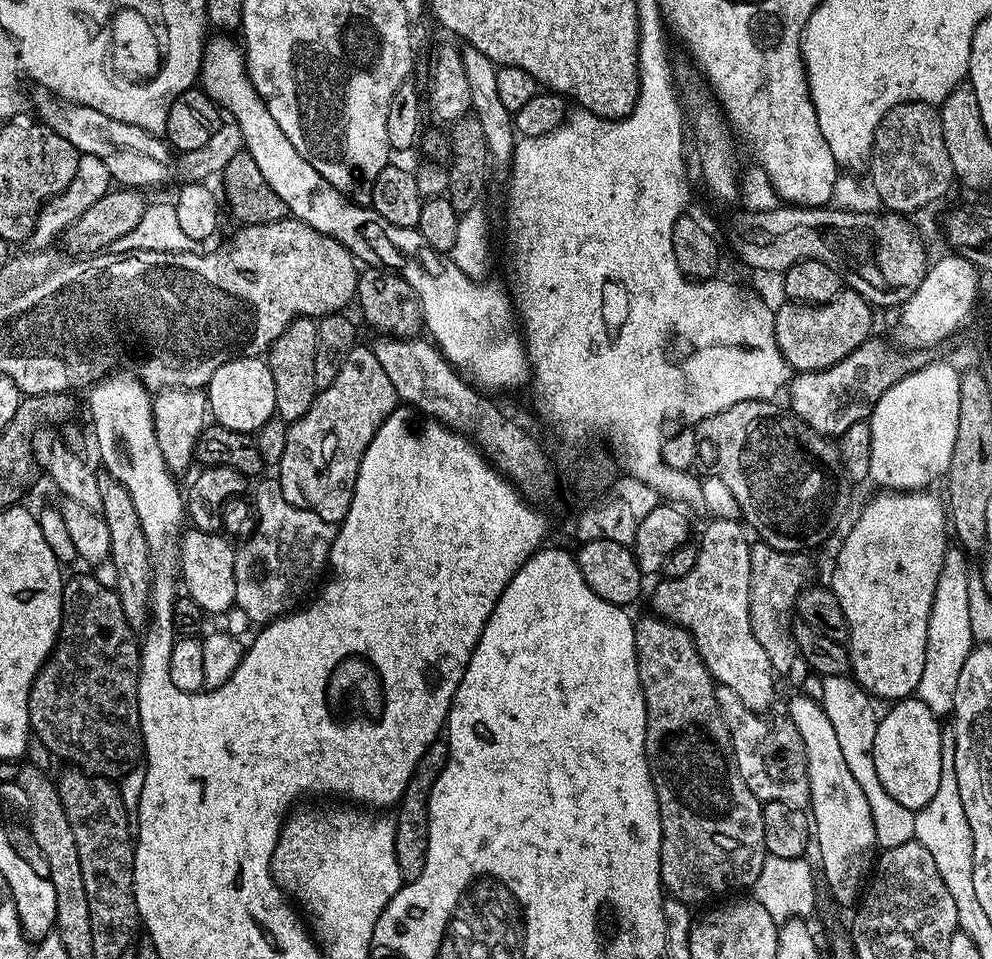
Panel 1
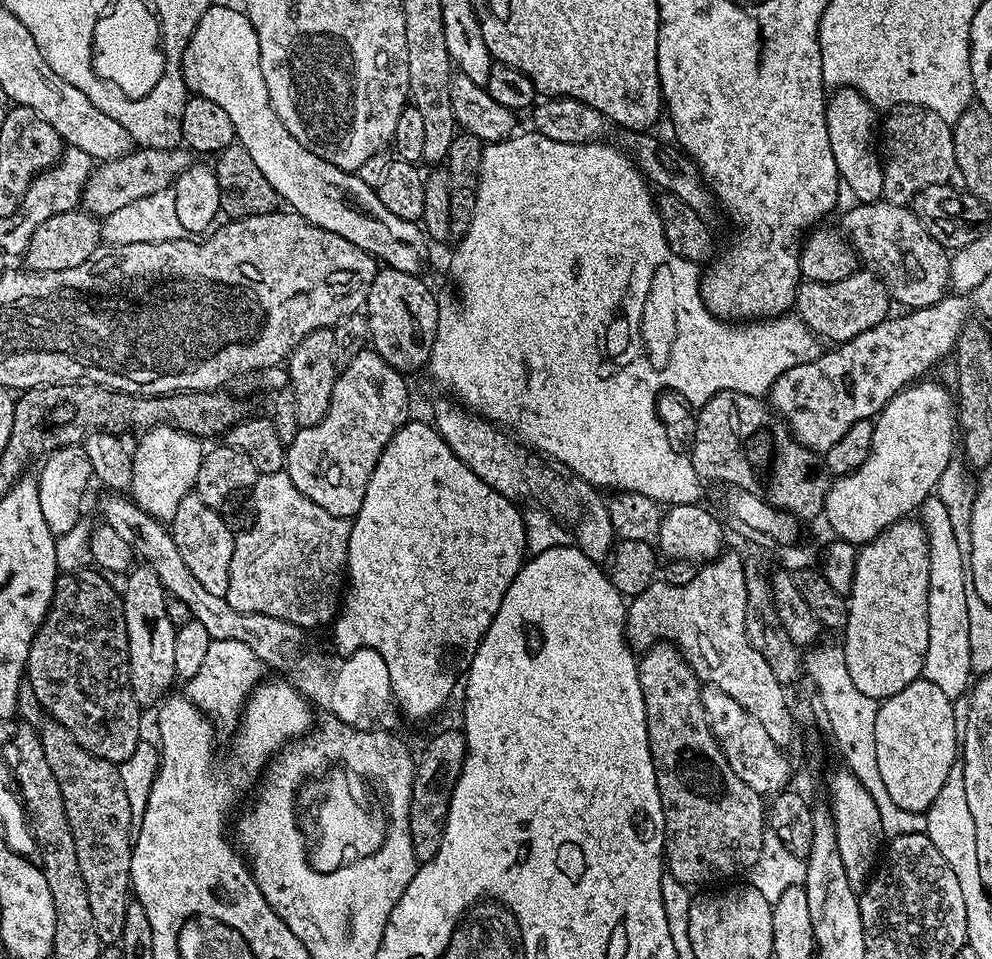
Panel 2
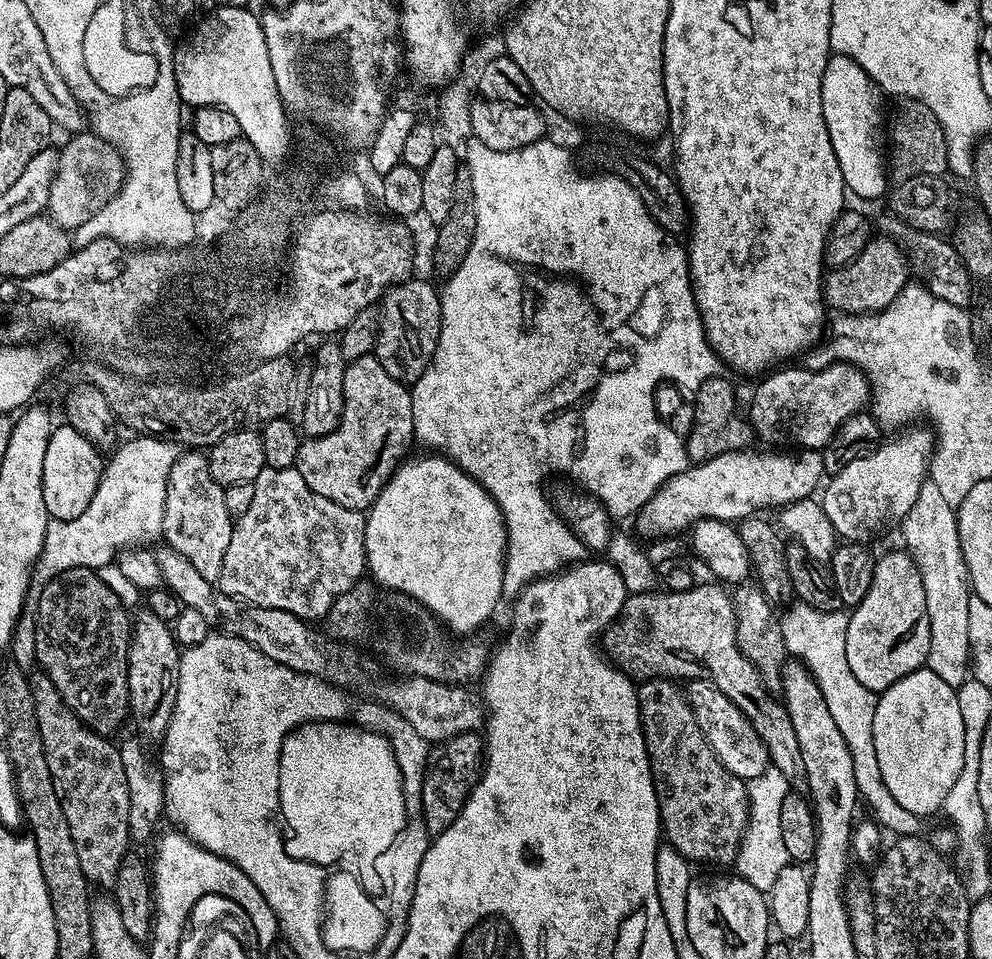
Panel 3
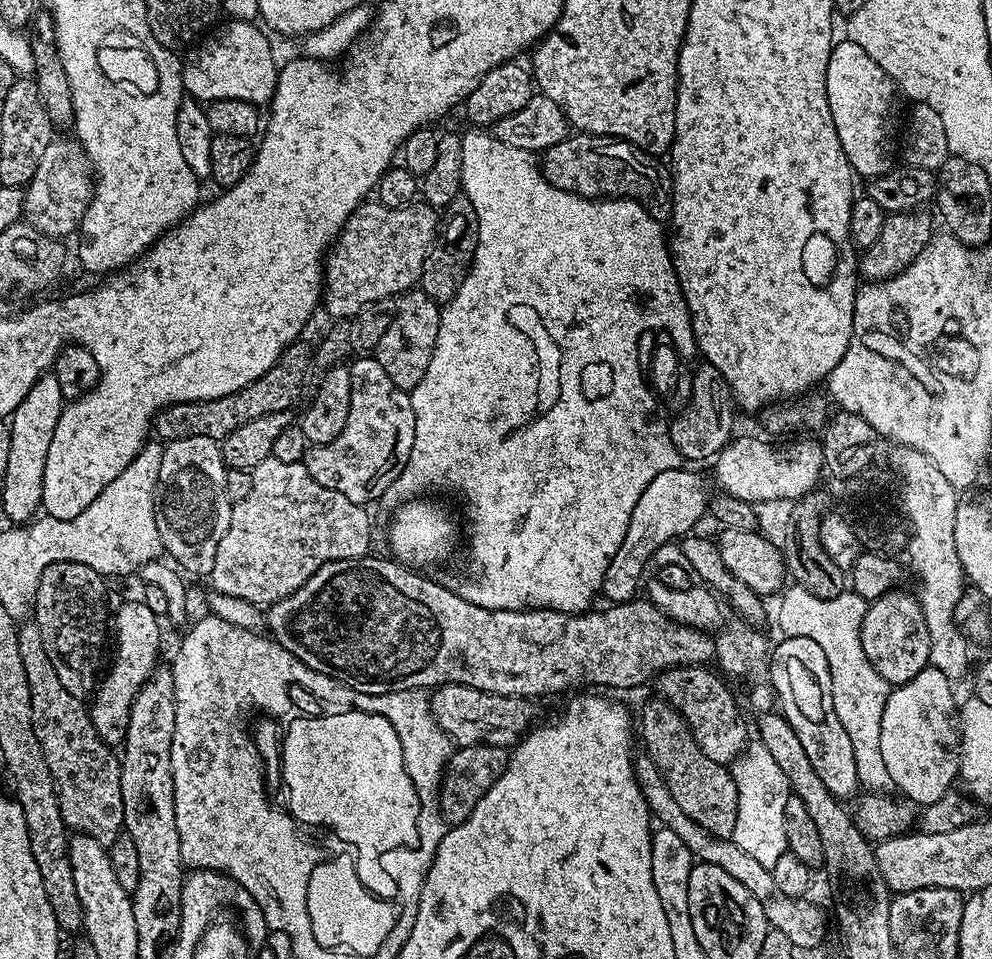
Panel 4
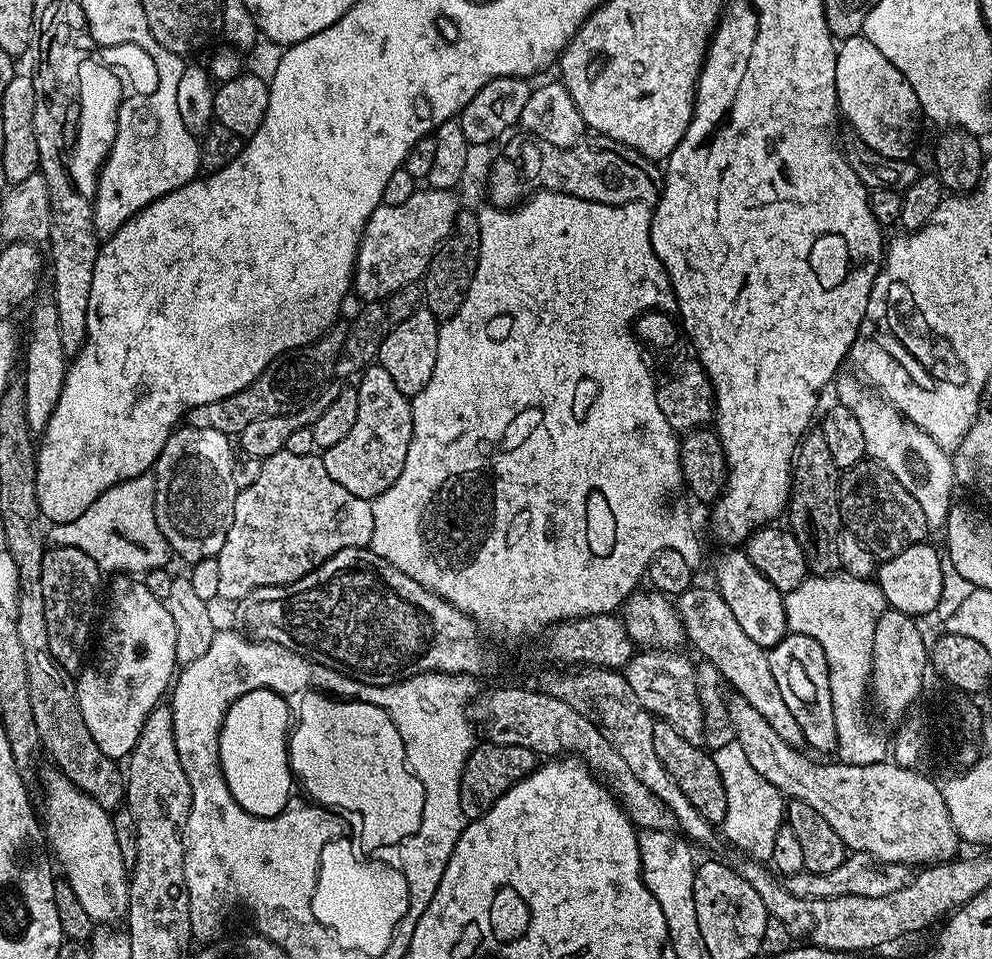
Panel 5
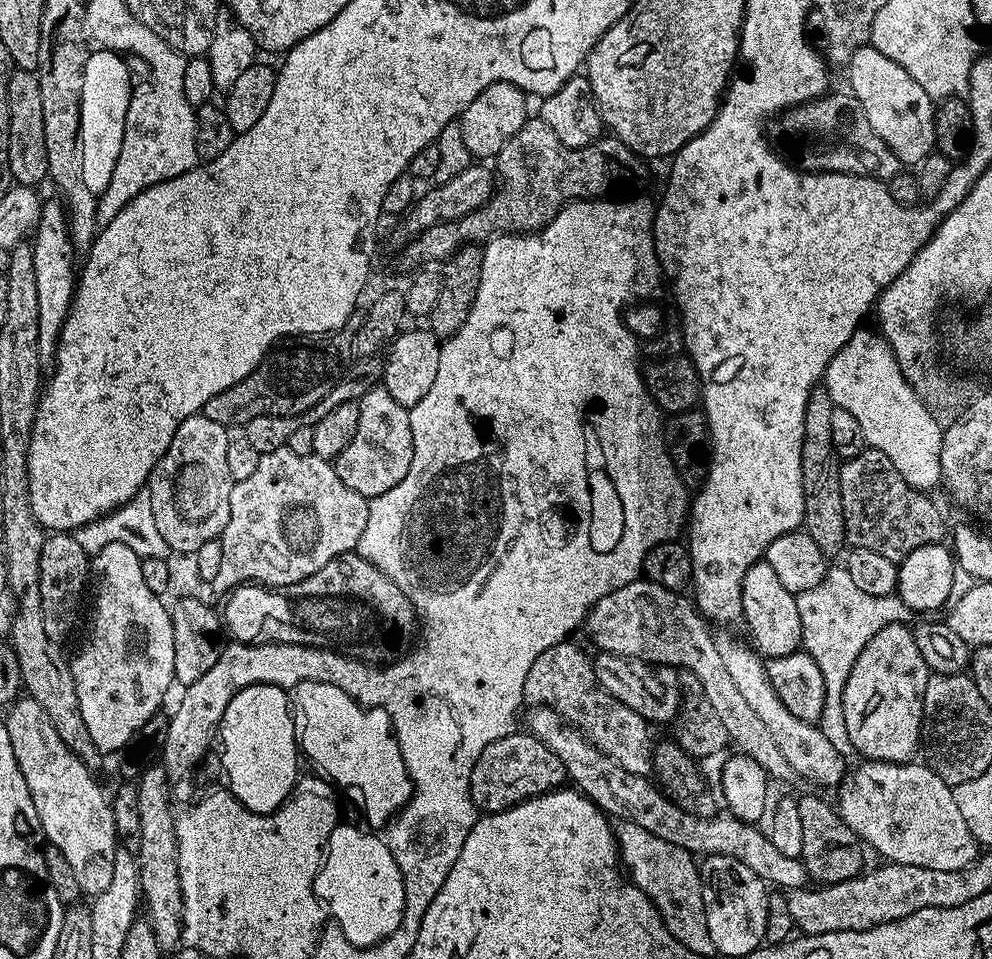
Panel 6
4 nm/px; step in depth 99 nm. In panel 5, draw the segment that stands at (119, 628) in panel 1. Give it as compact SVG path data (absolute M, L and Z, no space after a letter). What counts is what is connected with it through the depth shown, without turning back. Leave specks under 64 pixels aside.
M57 544L49 547L42 558L42 606L46 606L46 634L50 638L50 654L65 670L73 674L81 671L85 663L84 647L88 644L88 635L92 632L92 611L96 608L96 591L100 588L102 570L82 550L74 546Z

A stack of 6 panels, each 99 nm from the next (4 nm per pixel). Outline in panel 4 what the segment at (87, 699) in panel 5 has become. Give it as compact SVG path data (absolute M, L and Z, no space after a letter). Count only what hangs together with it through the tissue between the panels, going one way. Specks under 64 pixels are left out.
M142 600L124 604L117 614L116 612L114 614L116 654L108 676L106 674L101 679L93 695L91 701L93 704L90 704L89 709L95 730L109 746L118 746L123 743L133 700L158 666L158 652L162 640L160 624L160 618Z

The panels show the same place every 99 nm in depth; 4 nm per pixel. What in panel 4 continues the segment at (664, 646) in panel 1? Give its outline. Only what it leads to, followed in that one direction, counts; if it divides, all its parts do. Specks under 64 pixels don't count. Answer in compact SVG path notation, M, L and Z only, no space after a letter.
M648 700L640 716L638 712L638 732L644 735L643 751L658 766L670 794L674 794L674 802L682 806L682 814L698 822L711 836L731 837L738 817L738 786L734 786L732 773L725 765L702 754L702 746L698 746L682 714L665 700Z

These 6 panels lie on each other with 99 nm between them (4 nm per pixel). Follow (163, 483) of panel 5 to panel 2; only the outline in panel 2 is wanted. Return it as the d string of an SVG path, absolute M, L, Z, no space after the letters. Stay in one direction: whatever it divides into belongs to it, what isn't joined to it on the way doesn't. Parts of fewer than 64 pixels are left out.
M186 495L170 522L170 531L174 546L178 546L178 554L182 554L182 562L190 566L190 574L194 574L194 578L198 578L198 583L205 590L210 590L210 594L224 597L230 586L230 558L234 554L236 536L220 514L217 509L206 506L200 496Z

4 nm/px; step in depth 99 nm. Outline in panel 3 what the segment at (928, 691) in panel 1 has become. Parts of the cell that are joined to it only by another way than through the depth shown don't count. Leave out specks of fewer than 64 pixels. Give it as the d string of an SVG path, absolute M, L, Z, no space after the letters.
M926 482L918 490L918 498L904 519L903 532L903 547L918 566L926 590L926 614L930 614L930 654L926 667L958 689L970 676L970 598L974 593L958 538L956 509L946 502L938 486Z

